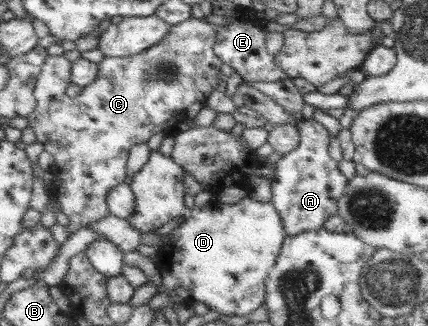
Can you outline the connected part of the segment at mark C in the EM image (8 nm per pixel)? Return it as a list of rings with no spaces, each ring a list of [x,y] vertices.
[[[198,19],[181,22],[154,47],[132,56],[105,57],[99,63],[96,81],[82,88],[74,97],[67,96],[71,81],[69,60],[49,57],[48,68],[38,76],[34,92],[38,106],[26,119],[27,127],[33,130],[37,138],[36,142],[41,143],[54,157],[52,188],[62,212],[70,218],[70,225],[67,226],[70,233],[77,232],[79,228],[89,228],[92,222],[109,216],[109,194],[119,183],[123,183],[123,178],[127,175],[126,160],[131,145],[146,143],[151,135],[160,131],[175,134],[174,128],[186,119],[185,108],[194,102],[206,102],[206,98],[217,86],[222,64],[212,52],[214,36],[213,25]]]

